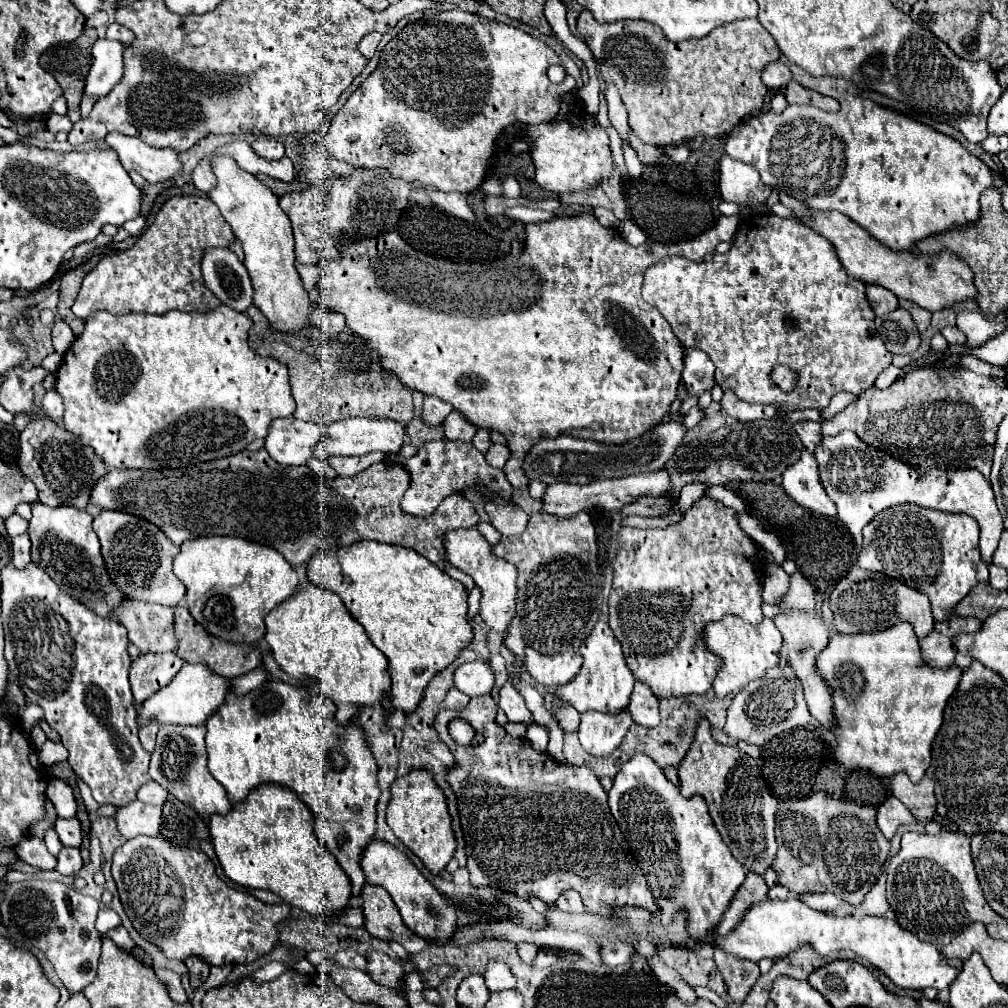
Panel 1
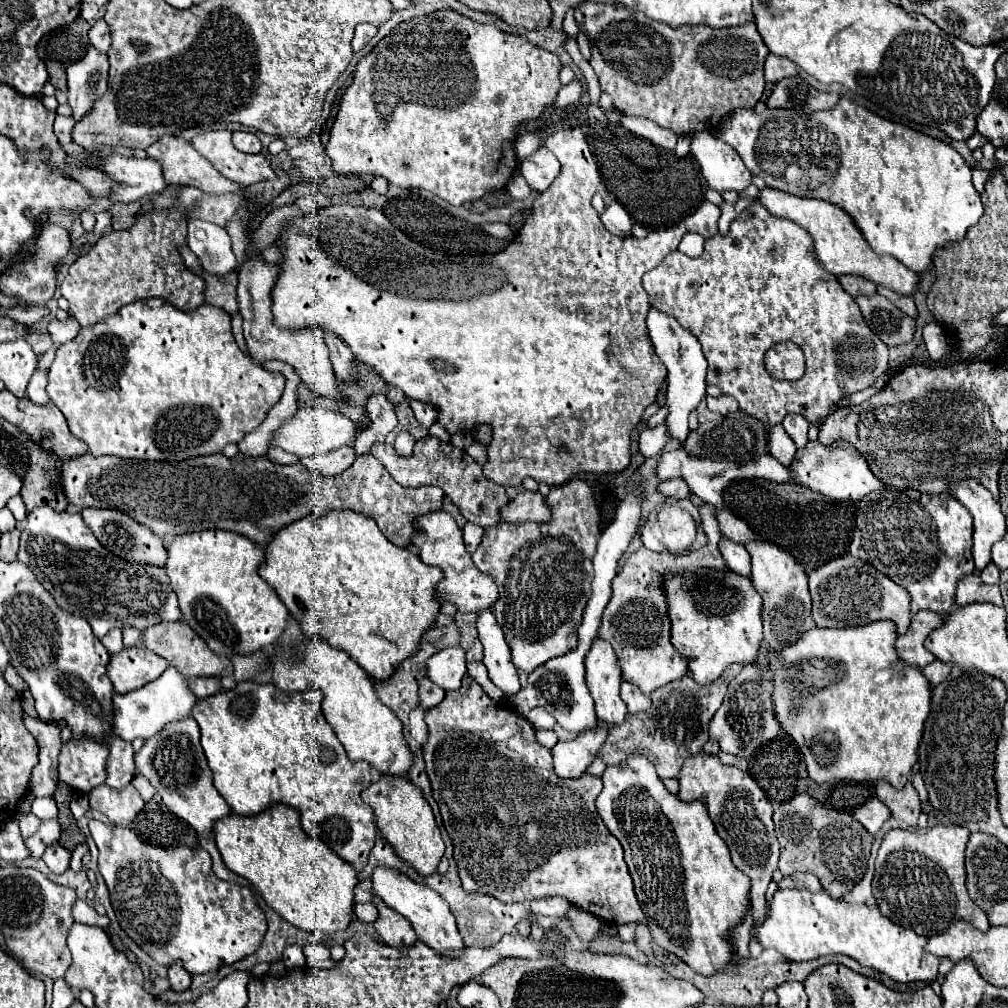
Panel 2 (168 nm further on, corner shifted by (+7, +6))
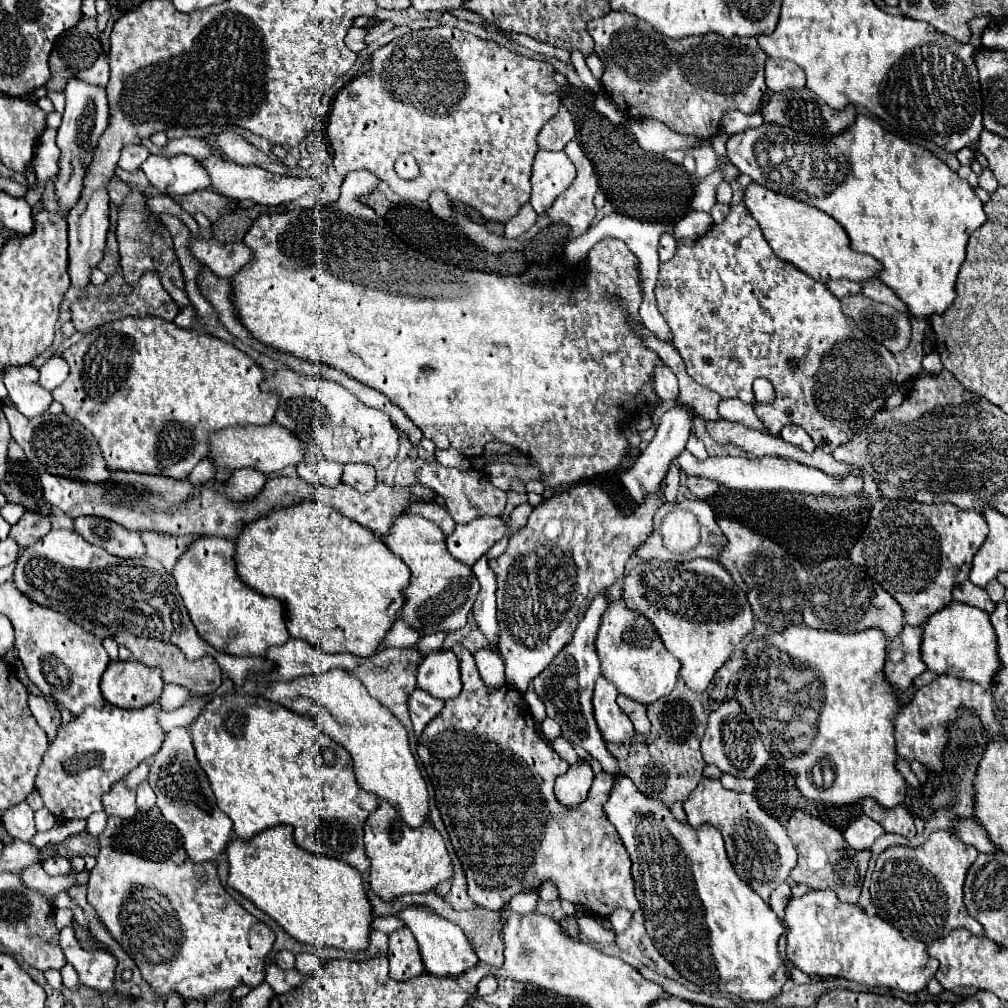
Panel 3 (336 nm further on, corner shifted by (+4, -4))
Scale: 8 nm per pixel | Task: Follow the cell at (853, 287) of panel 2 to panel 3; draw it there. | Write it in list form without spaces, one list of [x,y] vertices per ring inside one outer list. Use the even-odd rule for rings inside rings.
[[[832,280],[826,284],[830,292],[834,292],[834,296],[844,298],[848,294],[858,294],[860,292],[860,284],[858,282],[850,282],[850,280]]]

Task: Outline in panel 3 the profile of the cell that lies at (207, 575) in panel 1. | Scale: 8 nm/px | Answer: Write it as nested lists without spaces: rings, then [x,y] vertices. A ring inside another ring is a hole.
[[[210,536],[196,540],[176,562],[172,576],[196,630],[216,650],[236,656],[264,656],[270,646],[282,646],[290,638],[282,602],[262,596],[238,580],[230,540]]]

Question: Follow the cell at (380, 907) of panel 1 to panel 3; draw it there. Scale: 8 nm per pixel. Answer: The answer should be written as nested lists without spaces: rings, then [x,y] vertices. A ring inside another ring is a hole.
[[[408,928],[392,932],[388,944],[390,944],[390,950],[388,950],[390,976],[394,980],[404,982],[424,974],[424,964],[420,960],[416,938],[412,936],[412,932],[408,932]]]

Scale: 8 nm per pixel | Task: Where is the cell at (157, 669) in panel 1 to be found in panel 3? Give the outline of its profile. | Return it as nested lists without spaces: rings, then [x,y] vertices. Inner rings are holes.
[[[136,660],[112,662],[100,680],[106,702],[120,708],[144,708],[158,700],[164,680],[158,668],[148,668]]]

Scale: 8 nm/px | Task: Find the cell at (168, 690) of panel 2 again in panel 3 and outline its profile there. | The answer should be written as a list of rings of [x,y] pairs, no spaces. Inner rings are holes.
[[[158,702],[140,710],[104,704],[104,708],[88,706],[68,724],[60,724],[56,738],[44,752],[44,762],[40,764],[34,784],[48,812],[66,820],[80,820],[92,812],[100,812],[104,792],[142,760],[152,758],[160,750],[164,732],[156,722],[158,712]]]

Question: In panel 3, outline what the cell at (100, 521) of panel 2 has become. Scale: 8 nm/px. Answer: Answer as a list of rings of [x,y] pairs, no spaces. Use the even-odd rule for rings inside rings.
[[[80,516],[74,520],[74,530],[94,546],[104,548],[108,554],[118,558],[140,558],[144,556],[144,544],[138,532],[126,530],[124,526],[96,516]]]

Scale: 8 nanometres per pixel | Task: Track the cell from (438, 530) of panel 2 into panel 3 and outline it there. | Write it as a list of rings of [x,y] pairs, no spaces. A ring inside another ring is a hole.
[[[402,514],[392,522],[392,528],[382,542],[400,556],[412,576],[408,588],[404,588],[404,608],[400,610],[400,618],[414,630],[420,630],[422,636],[432,634],[436,630],[454,632],[466,624],[466,616],[472,610],[476,600],[476,592],[480,592],[480,584],[476,576],[472,576],[470,566],[454,560],[444,546],[444,532],[430,520],[416,514]]]

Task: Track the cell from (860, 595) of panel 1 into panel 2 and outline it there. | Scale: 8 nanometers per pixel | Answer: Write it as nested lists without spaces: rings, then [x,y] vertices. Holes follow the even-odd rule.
[[[853,556],[831,560],[809,574],[809,592],[813,598],[813,620],[823,628],[847,628],[863,626],[875,620],[893,620],[897,632],[909,630],[911,598],[909,592],[889,580],[885,574],[875,570],[871,564],[861,562]]]

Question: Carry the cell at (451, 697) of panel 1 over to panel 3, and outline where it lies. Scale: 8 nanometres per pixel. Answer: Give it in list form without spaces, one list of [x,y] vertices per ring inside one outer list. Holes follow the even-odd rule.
[[[414,690],[408,696],[408,712],[410,712],[410,720],[414,726],[414,734],[420,736],[422,730],[426,728],[426,724],[436,718],[440,714],[440,710],[444,708],[442,700],[436,700],[432,696],[428,696],[424,690]]]

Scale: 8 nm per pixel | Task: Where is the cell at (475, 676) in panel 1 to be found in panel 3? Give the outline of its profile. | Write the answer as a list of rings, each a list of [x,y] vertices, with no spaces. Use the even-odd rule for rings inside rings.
[[[436,650],[424,656],[418,666],[418,688],[440,700],[452,700],[460,694],[460,664],[452,650]]]

